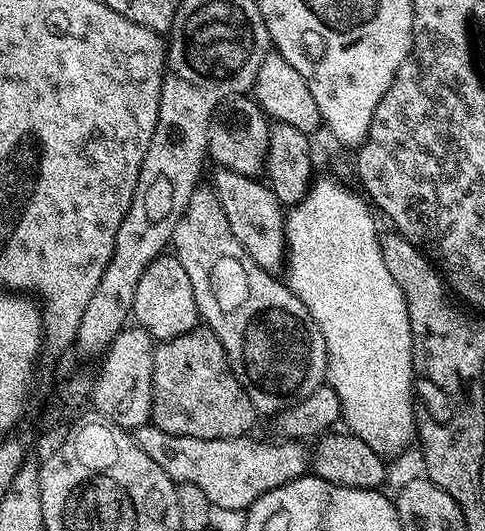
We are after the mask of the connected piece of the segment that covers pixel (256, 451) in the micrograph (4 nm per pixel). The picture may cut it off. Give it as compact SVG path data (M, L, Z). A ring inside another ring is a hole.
M153 424L137 427L133 437L141 452L145 452L165 476L177 484L184 482L201 488L201 492L209 496L211 505L217 508L248 511L265 492L273 492L273 488L281 488L281 484L304 477L309 470L309 450L299 440L262 442L256 436L205 440L197 436L173 436L173 432L165 432Z

